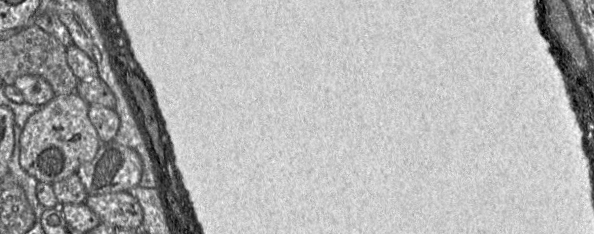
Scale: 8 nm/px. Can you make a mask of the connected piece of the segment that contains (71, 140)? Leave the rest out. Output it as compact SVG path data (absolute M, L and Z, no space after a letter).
M77 92L54 96L32 114L20 136L20 166L38 182L53 184L75 174L80 165L92 160L101 141L88 117L89 104Z

